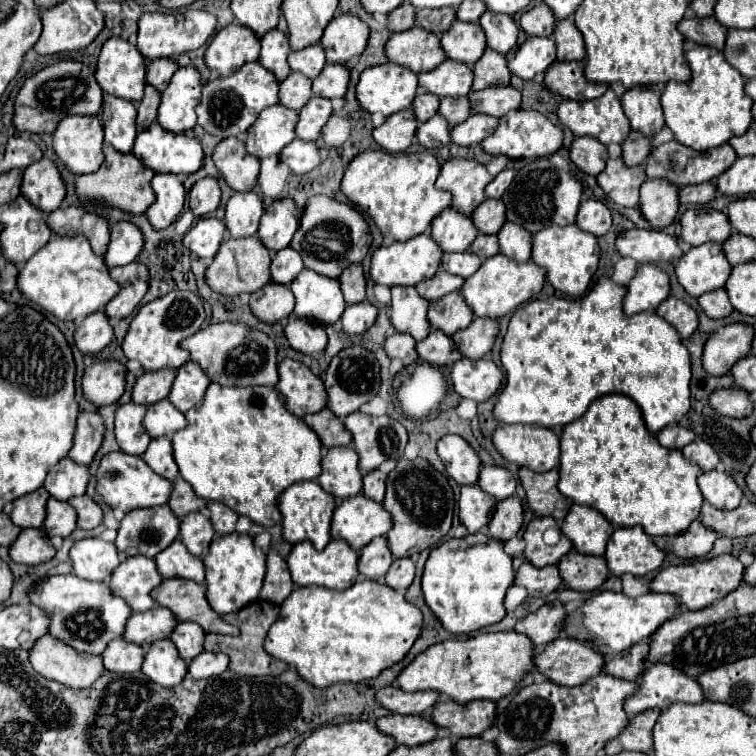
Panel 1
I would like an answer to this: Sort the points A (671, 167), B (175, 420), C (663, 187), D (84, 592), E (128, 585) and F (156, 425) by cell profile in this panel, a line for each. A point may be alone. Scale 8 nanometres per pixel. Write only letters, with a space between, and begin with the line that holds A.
A
B F
C
D
E

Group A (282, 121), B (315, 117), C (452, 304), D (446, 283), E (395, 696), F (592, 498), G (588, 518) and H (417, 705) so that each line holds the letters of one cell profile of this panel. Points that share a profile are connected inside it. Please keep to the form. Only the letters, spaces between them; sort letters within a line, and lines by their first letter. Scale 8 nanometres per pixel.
A
B
C
D
E H
F
G

